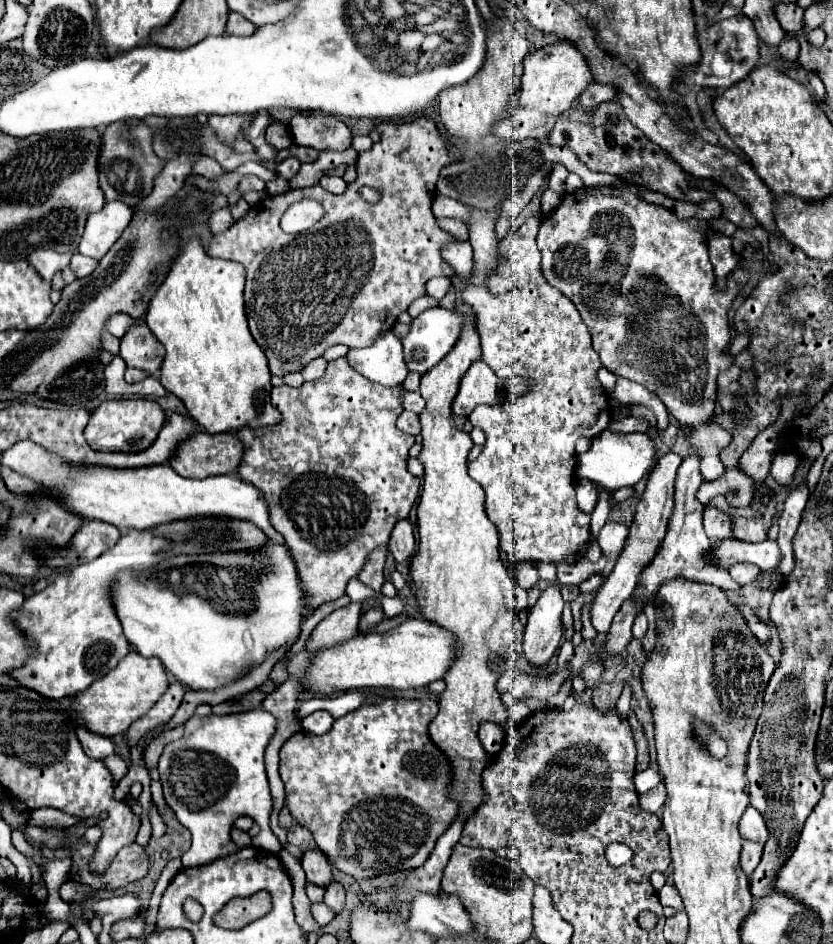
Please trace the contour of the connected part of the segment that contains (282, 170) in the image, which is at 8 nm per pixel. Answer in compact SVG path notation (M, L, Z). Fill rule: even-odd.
M289 156L281 164L277 164L277 174L287 178L287 180L291 180L299 172L299 166L301 166L301 162L295 156Z

